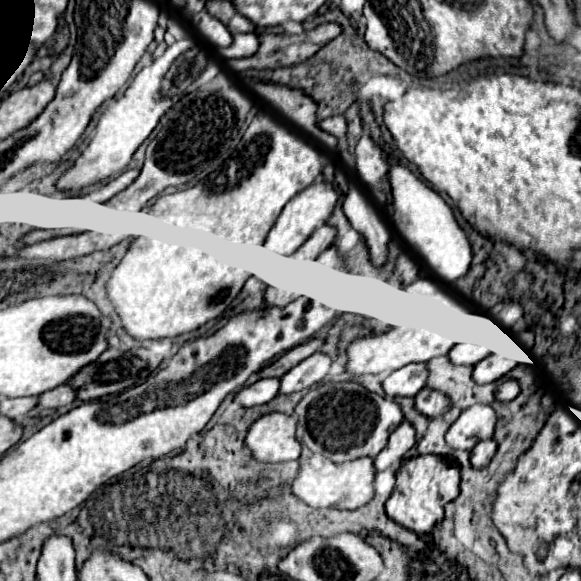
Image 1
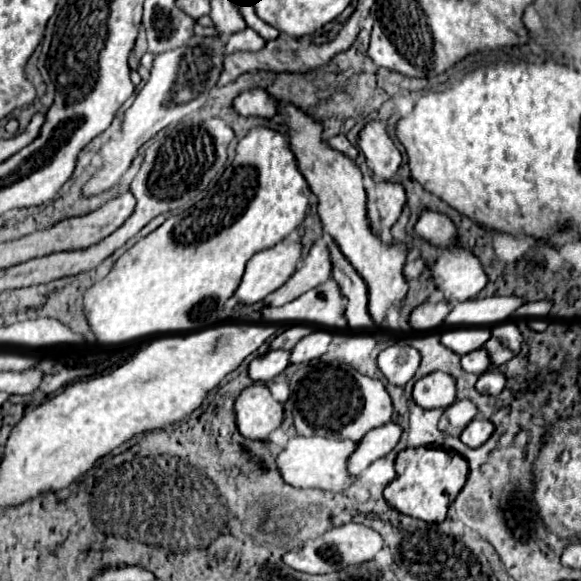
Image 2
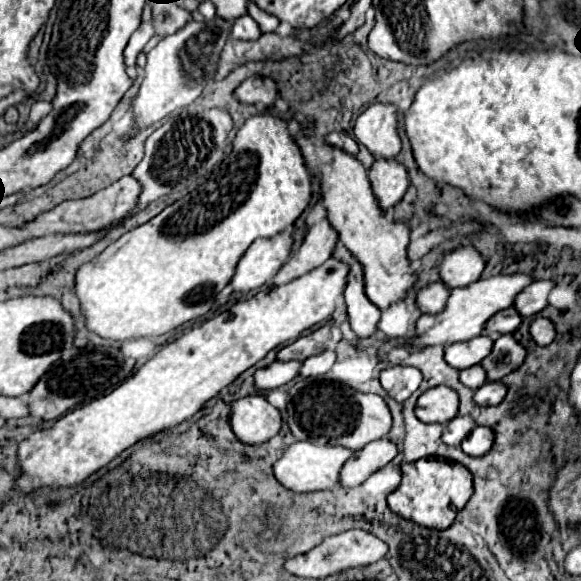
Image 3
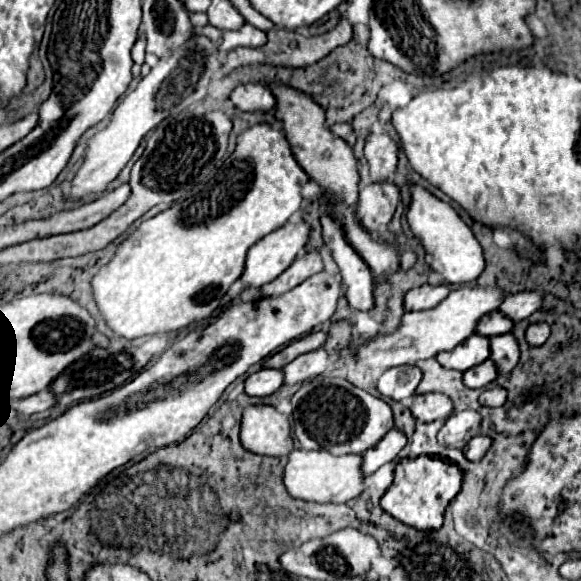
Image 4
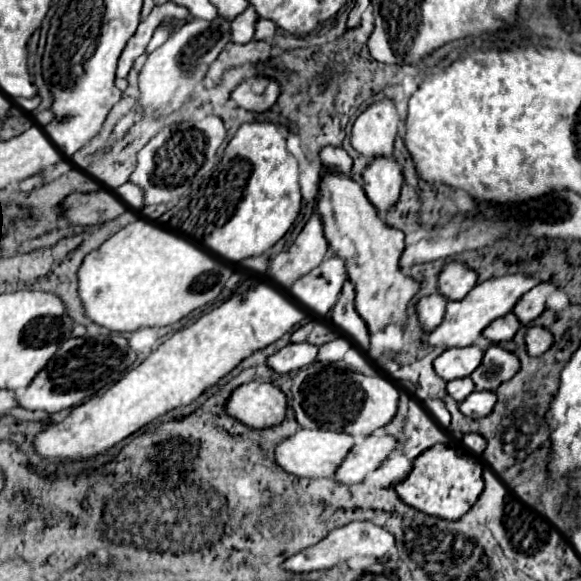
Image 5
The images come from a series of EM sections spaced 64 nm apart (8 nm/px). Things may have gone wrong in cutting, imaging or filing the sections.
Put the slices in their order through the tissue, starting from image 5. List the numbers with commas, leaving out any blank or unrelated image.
5, 3, 2, 4, 1

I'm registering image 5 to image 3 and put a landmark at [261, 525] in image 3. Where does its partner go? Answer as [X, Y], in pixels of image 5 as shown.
[268, 516]

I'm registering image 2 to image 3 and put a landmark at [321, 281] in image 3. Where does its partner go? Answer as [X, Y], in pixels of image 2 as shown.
[322, 297]

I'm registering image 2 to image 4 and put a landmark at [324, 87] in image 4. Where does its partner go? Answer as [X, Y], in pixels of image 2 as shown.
[324, 96]

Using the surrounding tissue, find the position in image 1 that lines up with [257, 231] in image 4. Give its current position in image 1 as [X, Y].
[275, 203]

